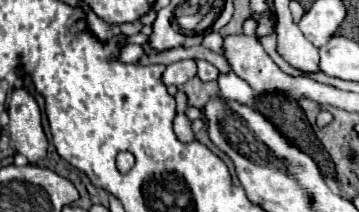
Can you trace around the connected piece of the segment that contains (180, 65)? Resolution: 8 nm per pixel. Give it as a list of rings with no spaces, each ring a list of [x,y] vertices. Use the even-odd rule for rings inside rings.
[[[180,60],[166,68],[162,80],[166,86],[170,86],[170,84],[182,86],[184,82],[188,82],[194,76],[196,76],[196,60]]]

